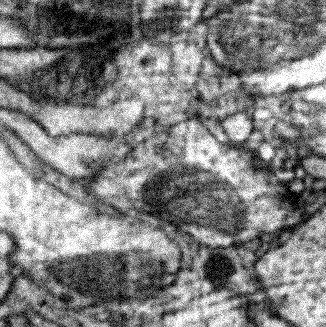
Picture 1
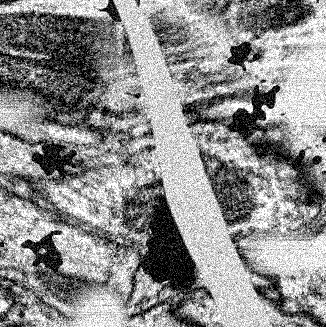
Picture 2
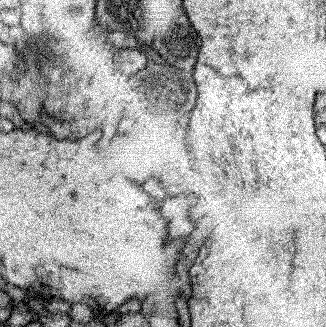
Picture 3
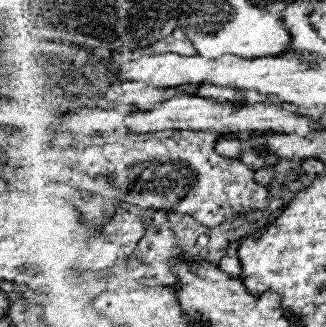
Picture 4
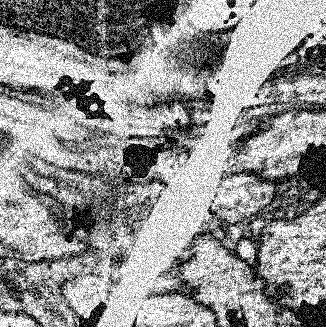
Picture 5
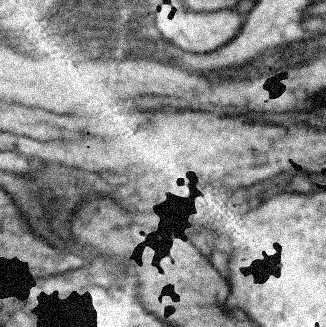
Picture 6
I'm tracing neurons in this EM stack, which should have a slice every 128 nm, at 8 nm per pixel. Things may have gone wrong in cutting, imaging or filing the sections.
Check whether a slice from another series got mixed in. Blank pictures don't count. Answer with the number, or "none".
3

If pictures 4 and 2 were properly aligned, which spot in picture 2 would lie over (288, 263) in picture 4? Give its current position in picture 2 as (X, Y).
(318, 275)

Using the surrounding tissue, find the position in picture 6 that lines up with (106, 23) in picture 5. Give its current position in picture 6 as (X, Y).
(127, 5)

